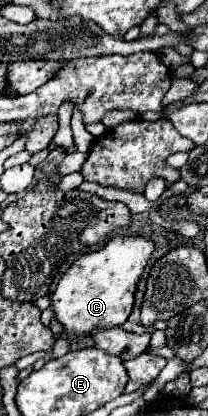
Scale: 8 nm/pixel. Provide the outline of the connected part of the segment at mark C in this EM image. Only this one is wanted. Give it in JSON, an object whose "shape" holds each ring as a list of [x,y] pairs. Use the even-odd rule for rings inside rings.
{"shape":[[[115,236],[105,248],[91,254],[81,254],[69,272],[59,280],[51,296],[55,320],[67,334],[75,336],[121,326],[131,314],[135,286],[151,252],[153,242],[141,236]]]}

